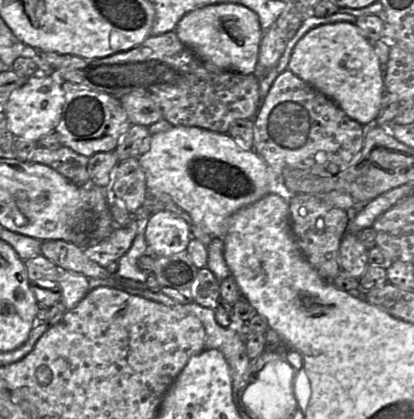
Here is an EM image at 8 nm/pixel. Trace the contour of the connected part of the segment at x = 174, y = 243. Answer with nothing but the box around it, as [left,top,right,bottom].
[145,211,192,256]

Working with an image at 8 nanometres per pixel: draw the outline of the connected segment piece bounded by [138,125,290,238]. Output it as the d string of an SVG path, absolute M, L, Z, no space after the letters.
M179 125L179 126L173 126L173 127L172 127L172 128L171 128L171 129L169 129L169 130L167 130L167 131L164 131L164 132L158 132L158 133L155 133L155 134L153 134L153 135L151 135L151 140L150 140L150 146L149 146L149 149L148 149L148 151L146 151L146 152L145 152L145 153L144 153L144 154L142 154L142 155L141 155L141 156L139 156L139 157L138 157L138 160L139 160L139 163L140 163L140 165L141 165L141 167L142 167L142 169L143 169L143 171L144 171L144 172L145 172L145 176L146 176L146 186L147 186L147 190L158 190L158 191L160 191L160 192L162 192L162 193L165 193L165 194L167 194L167 195L169 195L169 196L170 196L170 197L171 197L171 199L172 199L172 200L173 200L173 201L174 201L174 202L175 202L175 203L176 203L176 204L177 204L177 205L178 205L178 206L179 206L179 207L180 207L180 208L182 208L182 209L183 209L183 210L184 210L184 211L185 211L185 212L187 212L187 213L188 213L188 214L189 214L189 216L190 216L190 217L191 217L191 220L192 220L192 222L193 222L193 223L194 223L194 224L196 224L196 225L198 225L198 226L199 226L199 227L200 227L200 228L201 228L201 229L203 229L203 230L204 230L204 231L205 231L205 232L206 232L206 233L208 233L208 234L210 234L210 235L211 235L211 236L213 236L213 237L214 237L214 238L223 238L223 237L224 237L224 235L225 235L225 234L226 234L226 231L227 231L227 228L228 228L228 224L229 224L229 217L230 217L230 216L232 216L232 215L233 215L233 214L234 214L234 213L235 213L235 212L237 212L237 211L238 211L238 210L240 210L240 209L241 209L241 208L243 208L243 207L245 207L245 206L247 206L247 205L250 205L250 204L252 204L252 203L254 203L254 202L256 202L256 201L258 201L258 200L259 200L259 199L261 199L261 198L262 198L262 197L263 197L263 196L265 196L265 195L267 195L267 194L269 194L269 193L281 193L281 192L282 192L282 193L285 193L285 194L286 194L286 196L287 196L287 198L288 198L288 197L289 197L289 196L290 196L290 194L287 194L287 193L286 193L286 192L285 192L285 191L284 191L284 188L283 188L283 183L282 183L282 173L281 173L281 175L280 175L280 176L278 176L278 175L277 175L277 174L276 174L276 173L274 173L274 172L272 172L272 171L271 171L271 170L270 170L270 168L269 168L269 167L268 167L268 166L267 166L267 165L266 165L266 163L265 163L265 162L264 162L264 161L263 161L263 160L262 160L262 158L261 158L261 157L260 157L260 156L259 156L259 155L258 155L258 154L257 154L257 153L256 153L256 152L255 152L255 151L254 151L254 149L252 149L252 150L251 150L251 149L244 149L244 148L243 148L243 147L242 147L242 146L241 146L241 145L240 145L240 144L239 144L239 143L238 143L238 142L236 142L236 141L235 141L235 140L234 140L234 139L233 139L233 138L232 138L232 137L231 137L231 136L230 136L230 135L229 135L229 134L228 134L228 133L218 133L218 132L213 132L213 131L210 131L210 130L207 130L207 129L203 129L203 128L199 128L199 127L195 127L195 126L183 126L183 125Z

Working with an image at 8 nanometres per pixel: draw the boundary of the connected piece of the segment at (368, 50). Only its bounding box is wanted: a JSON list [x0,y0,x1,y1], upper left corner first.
[288,22,384,127]

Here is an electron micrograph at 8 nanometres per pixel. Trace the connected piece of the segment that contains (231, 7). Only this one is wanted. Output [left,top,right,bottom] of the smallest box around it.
[174,3,263,75]

